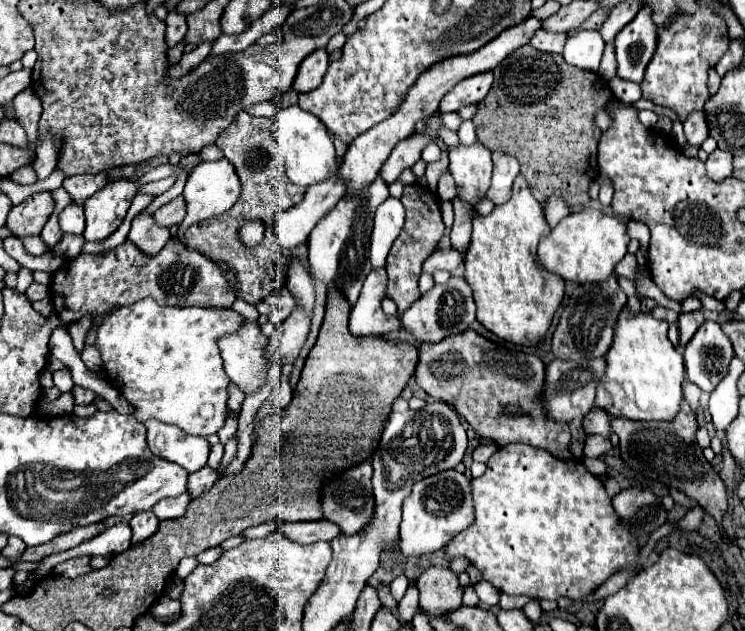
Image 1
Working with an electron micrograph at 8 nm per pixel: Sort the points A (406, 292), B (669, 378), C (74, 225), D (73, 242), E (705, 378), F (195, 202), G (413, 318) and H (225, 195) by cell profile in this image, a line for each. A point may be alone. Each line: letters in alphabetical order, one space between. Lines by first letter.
A
B
C
D
E
F H
G

